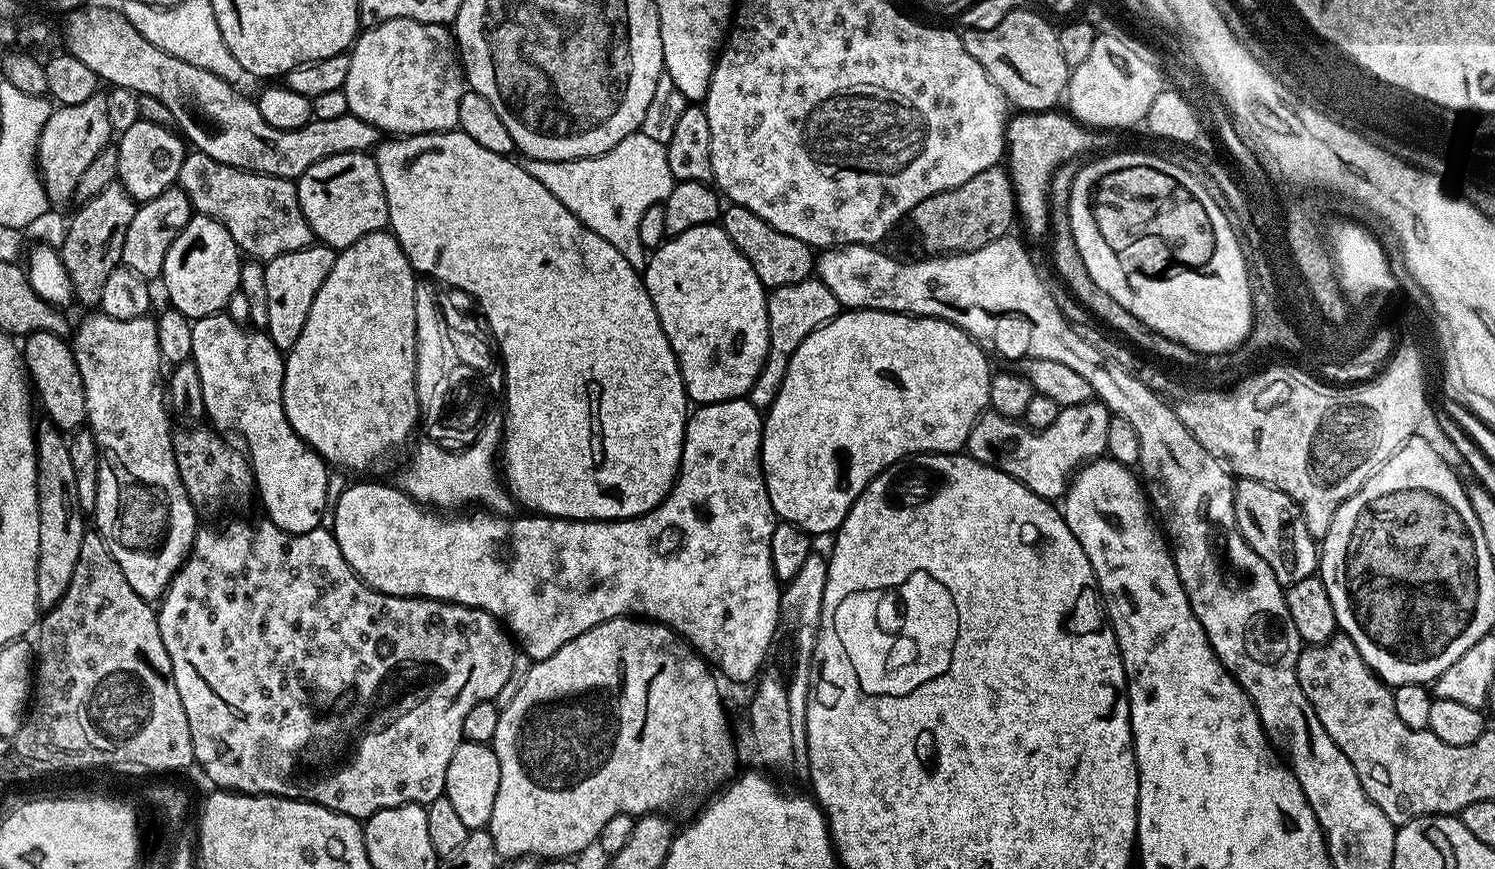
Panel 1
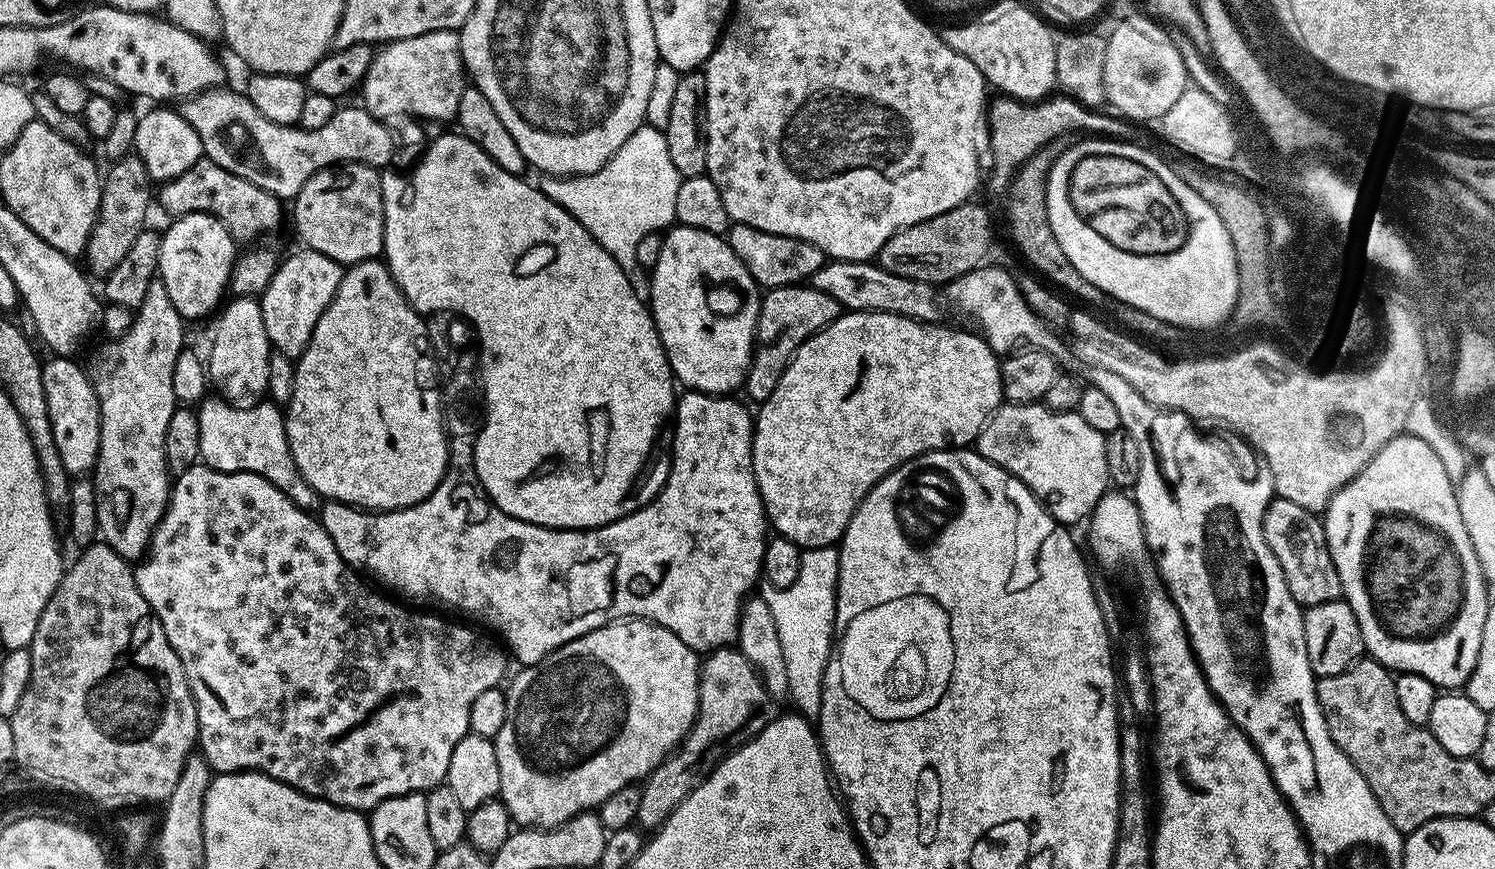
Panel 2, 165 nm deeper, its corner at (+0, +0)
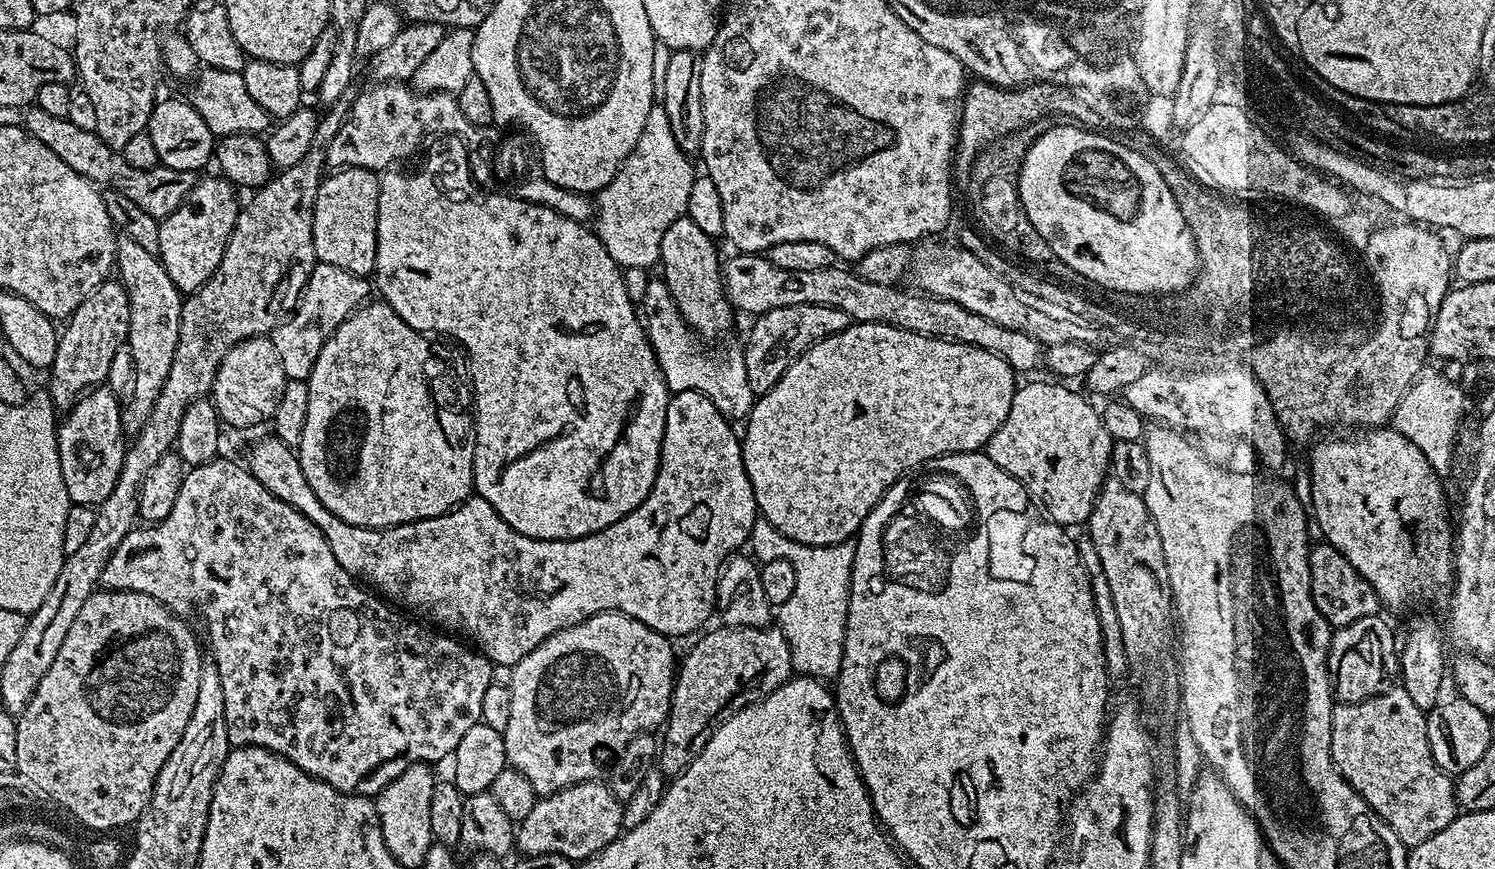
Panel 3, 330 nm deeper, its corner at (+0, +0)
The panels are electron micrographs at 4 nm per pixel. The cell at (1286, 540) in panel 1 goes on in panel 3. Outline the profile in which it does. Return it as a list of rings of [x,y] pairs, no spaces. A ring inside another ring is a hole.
[[[1316,542],[1311,545],[1308,553],[1310,562],[1310,590],[1314,598],[1314,606],[1318,606],[1318,614],[1326,618],[1333,629],[1346,626],[1350,622],[1358,622],[1358,618],[1375,616],[1381,611],[1382,605],[1378,594],[1350,566],[1350,562],[1335,546],[1327,542]],[[1320,543],[1320,544],[1316,544]]]

